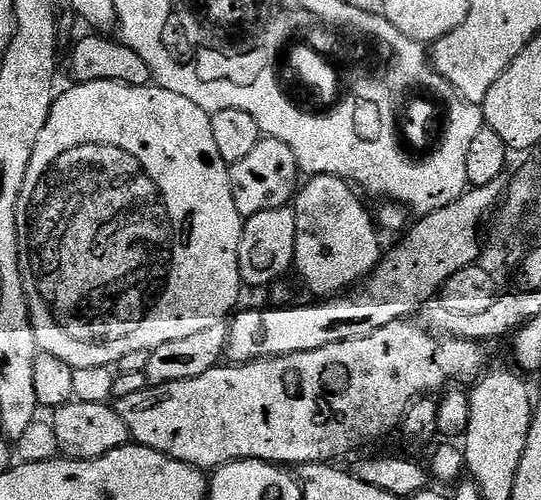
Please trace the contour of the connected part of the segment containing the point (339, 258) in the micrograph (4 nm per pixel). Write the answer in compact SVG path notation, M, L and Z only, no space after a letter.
M332 175L311 176L307 181L310 182L299 188L292 202L296 215L293 268L296 273L298 269L307 291L314 296L311 298L336 297L353 290L373 273L384 256L384 248L378 242L375 218L353 193L351 182Z

